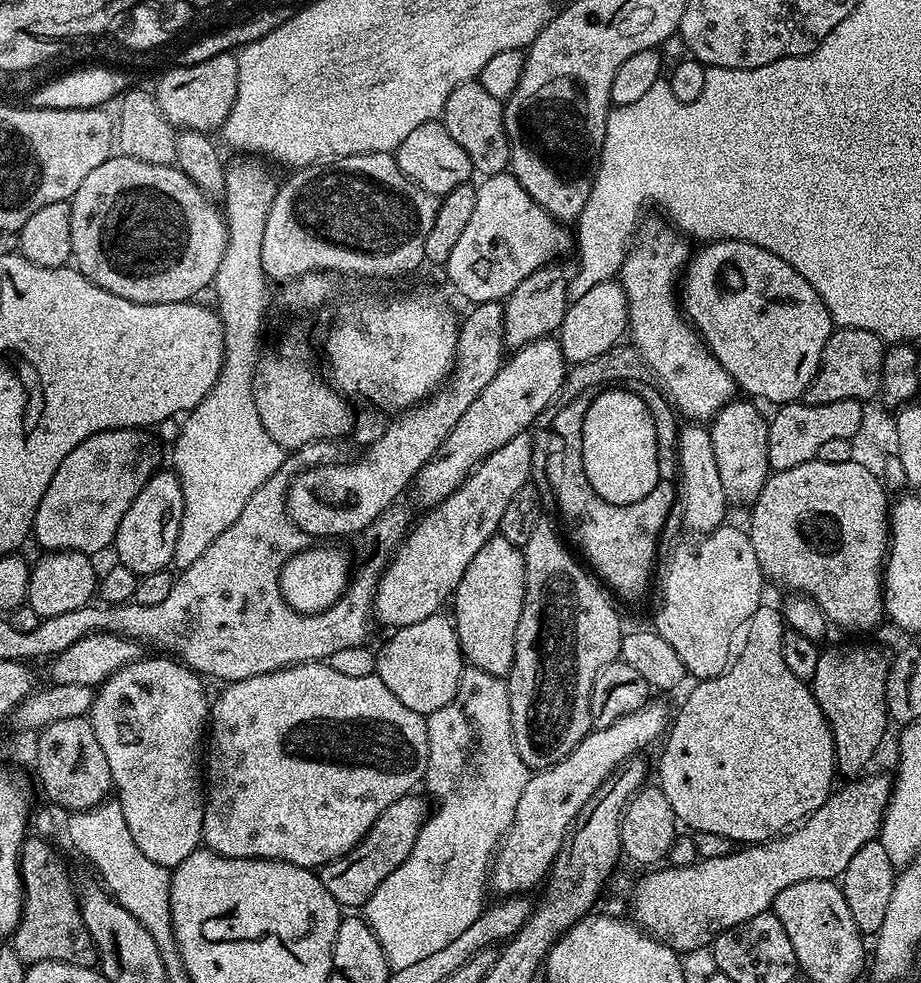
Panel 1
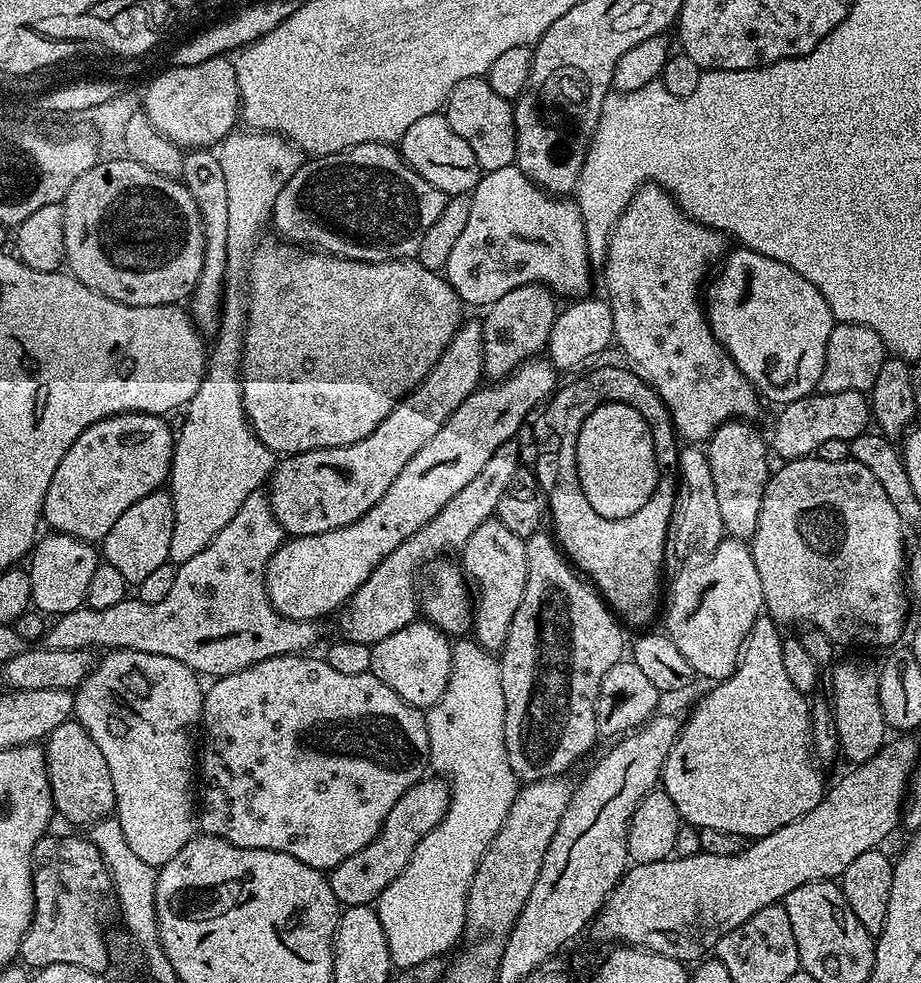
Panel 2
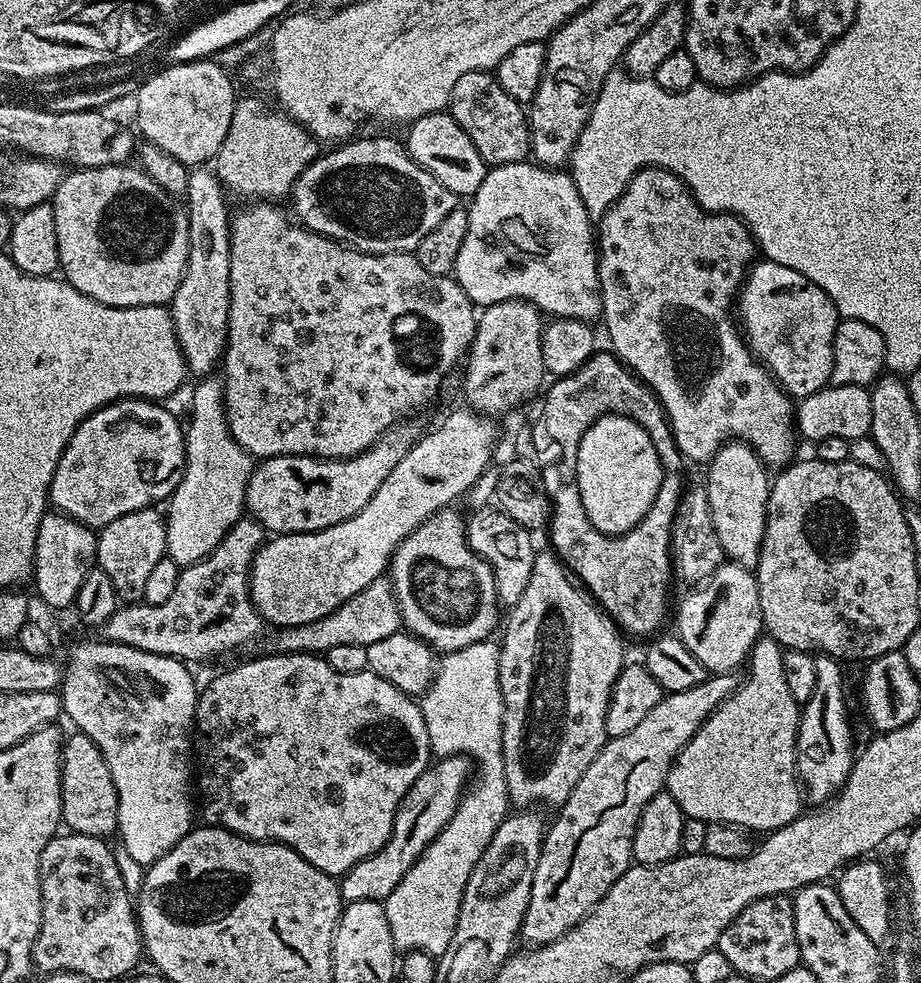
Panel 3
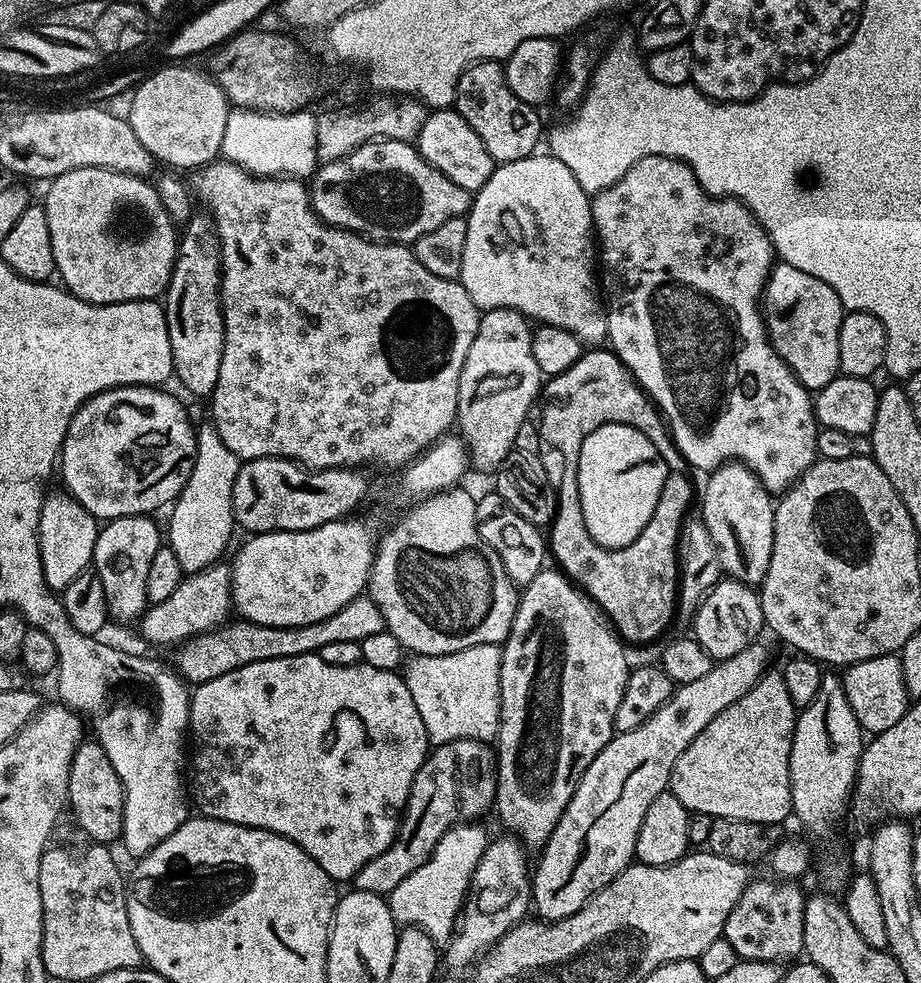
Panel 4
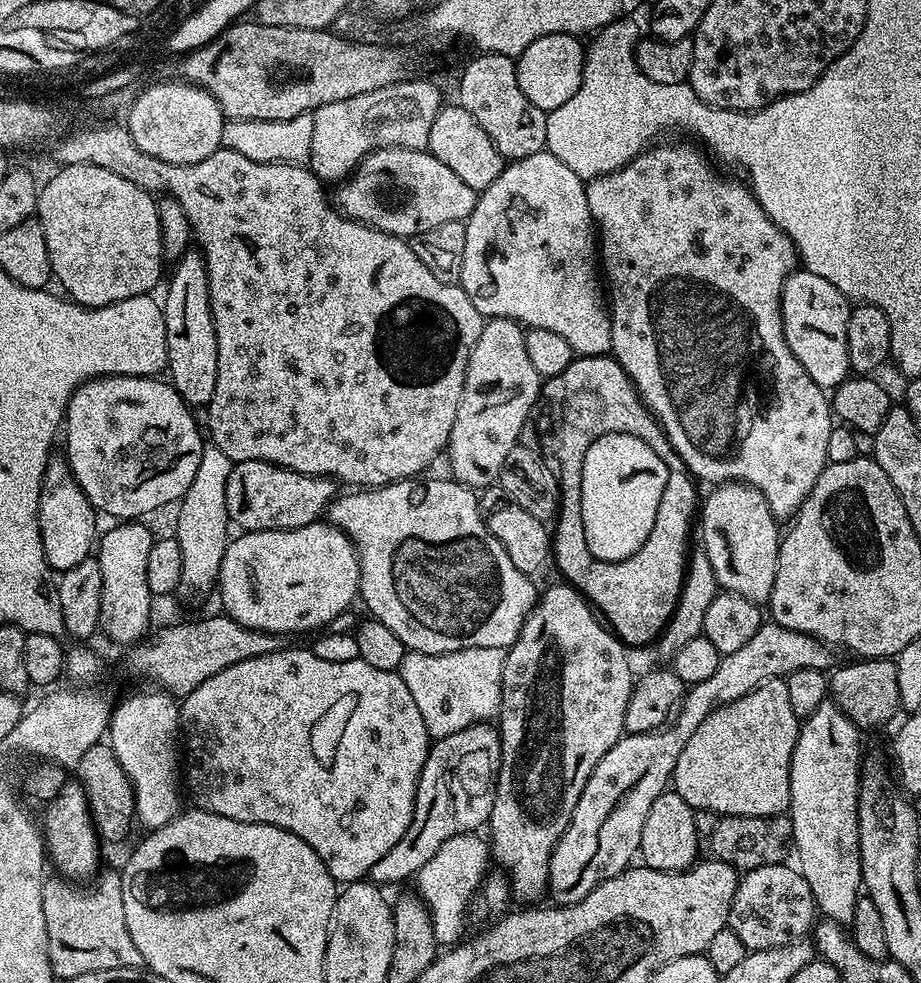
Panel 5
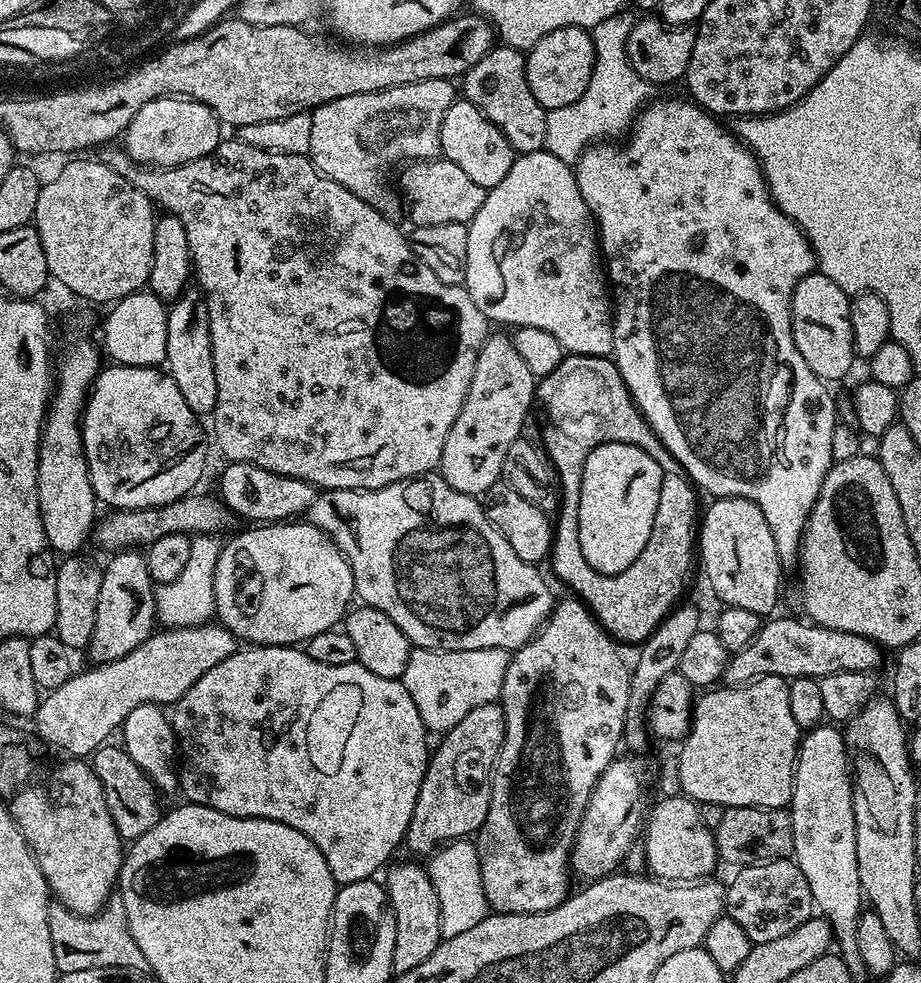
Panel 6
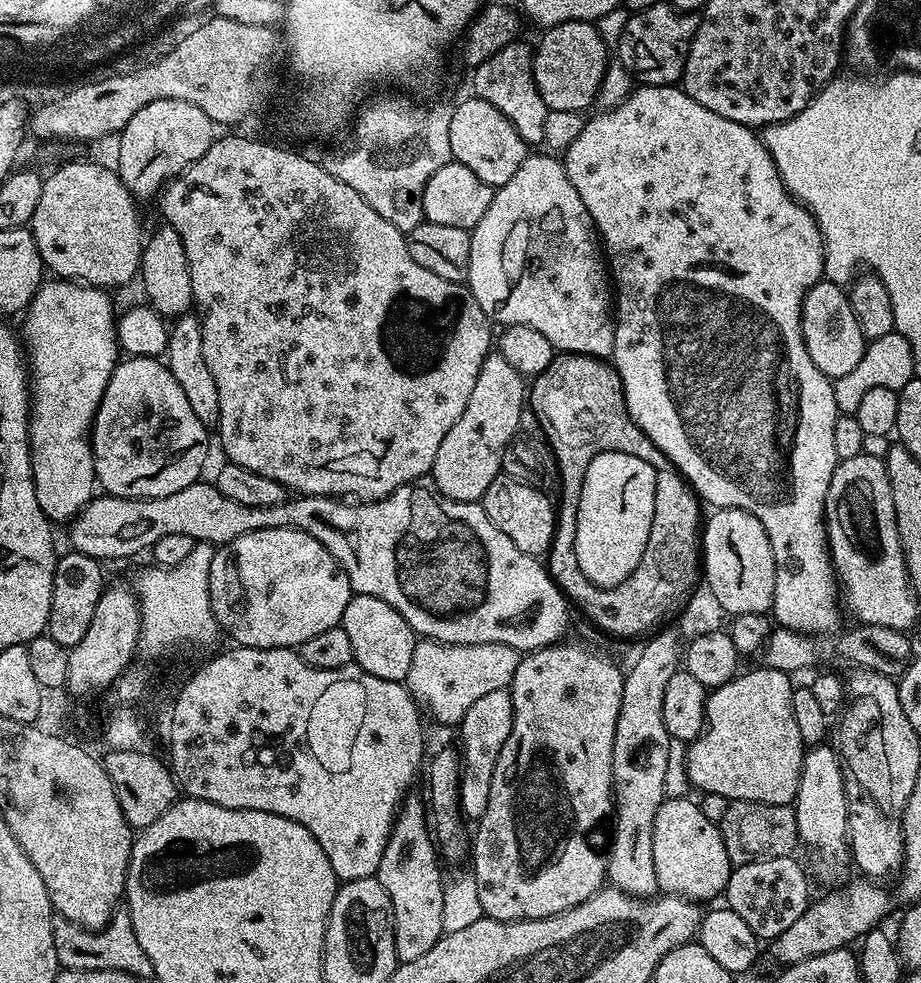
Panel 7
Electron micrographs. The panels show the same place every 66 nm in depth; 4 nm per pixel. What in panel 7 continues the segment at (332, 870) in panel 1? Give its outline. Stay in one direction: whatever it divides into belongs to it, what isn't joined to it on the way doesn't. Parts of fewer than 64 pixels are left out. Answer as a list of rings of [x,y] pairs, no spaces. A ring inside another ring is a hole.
[[[508,688],[493,690],[491,694],[478,698],[466,710],[466,714],[460,719],[458,731],[460,731],[460,811],[469,821],[479,821],[482,814],[486,814],[486,802],[490,802],[490,782],[494,779],[494,766],[498,762],[498,754],[502,754],[502,746],[506,746],[506,738],[510,738],[510,726],[514,722],[514,702],[512,693]]]

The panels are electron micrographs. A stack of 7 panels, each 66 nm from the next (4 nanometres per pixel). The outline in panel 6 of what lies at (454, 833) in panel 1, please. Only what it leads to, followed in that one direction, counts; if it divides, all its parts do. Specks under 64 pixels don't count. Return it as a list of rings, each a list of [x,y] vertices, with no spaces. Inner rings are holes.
[[[413,648],[408,656],[406,670],[402,677],[406,690],[410,690],[410,698],[414,698],[414,706],[418,706],[418,714],[422,714],[422,722],[429,733],[443,734],[449,732],[470,710],[483,704],[495,704],[499,701],[502,682],[506,678],[506,666],[510,659],[509,649],[483,648],[482,650],[458,650],[457,652],[438,652],[435,648]],[[461,838],[443,845],[427,861],[426,867],[434,894],[438,896],[441,937],[457,936],[466,930],[474,930],[478,922],[482,922],[490,915],[488,899],[482,890],[482,870],[478,862],[476,845],[471,839]]]

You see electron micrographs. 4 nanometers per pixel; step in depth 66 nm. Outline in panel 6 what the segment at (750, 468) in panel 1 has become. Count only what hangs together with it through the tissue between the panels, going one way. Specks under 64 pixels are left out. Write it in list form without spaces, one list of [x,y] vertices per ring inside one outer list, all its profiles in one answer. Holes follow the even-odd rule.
[[[726,496],[711,501],[708,513],[703,513],[702,523],[698,528],[698,560],[704,563],[704,572],[712,583],[712,592],[721,600],[721,605],[730,608],[741,608],[758,614],[761,618],[777,611],[776,603],[780,600],[780,572],[782,565],[778,550],[774,546],[774,534],[754,502],[737,496]]]

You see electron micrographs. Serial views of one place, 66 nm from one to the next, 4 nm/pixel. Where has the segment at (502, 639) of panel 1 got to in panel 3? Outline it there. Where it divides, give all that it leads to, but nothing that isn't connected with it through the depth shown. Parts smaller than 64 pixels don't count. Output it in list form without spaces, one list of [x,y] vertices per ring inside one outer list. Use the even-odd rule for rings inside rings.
[[[485,506],[473,511],[467,517],[468,545],[483,558],[492,568],[496,583],[496,599],[501,605],[511,606],[522,598],[522,590],[530,582],[530,574],[534,570],[534,558],[538,551],[532,545],[533,533],[523,528],[510,514],[500,511],[496,506]]]

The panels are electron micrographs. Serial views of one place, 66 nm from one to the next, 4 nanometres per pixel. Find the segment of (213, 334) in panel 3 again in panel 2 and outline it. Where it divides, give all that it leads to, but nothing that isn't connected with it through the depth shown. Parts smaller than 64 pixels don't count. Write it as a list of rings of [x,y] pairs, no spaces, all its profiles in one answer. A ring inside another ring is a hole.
[[[197,148],[184,153],[182,162],[182,183],[190,190],[200,211],[204,227],[204,261],[202,274],[190,297],[192,323],[201,333],[212,334],[220,327],[220,311],[224,302],[224,278],[228,274],[226,258],[226,226],[228,224],[228,200],[226,198],[226,177],[222,175],[222,162],[215,151]]]

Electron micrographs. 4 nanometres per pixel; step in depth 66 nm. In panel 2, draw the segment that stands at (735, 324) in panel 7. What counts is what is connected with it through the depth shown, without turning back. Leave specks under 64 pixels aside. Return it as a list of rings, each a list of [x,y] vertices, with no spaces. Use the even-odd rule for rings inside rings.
[[[649,182],[636,191],[618,218],[608,236],[608,254],[602,265],[604,288],[608,291],[606,299],[614,318],[612,335],[615,343],[620,343],[621,350],[633,360],[631,363],[660,395],[672,416],[672,425],[688,442],[707,441],[716,433],[718,426],[728,420],[752,418],[762,405],[756,387],[749,382],[746,374],[738,370],[712,332],[702,303],[702,289],[706,284],[704,275],[721,263],[726,252],[724,243],[726,237],[723,232],[691,220],[661,184]]]

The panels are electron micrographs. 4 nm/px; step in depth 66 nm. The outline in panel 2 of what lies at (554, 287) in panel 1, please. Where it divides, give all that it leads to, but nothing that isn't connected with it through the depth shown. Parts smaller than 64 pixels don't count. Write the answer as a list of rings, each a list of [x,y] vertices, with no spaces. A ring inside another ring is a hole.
[[[527,284],[502,294],[487,309],[484,325],[484,370],[489,377],[503,378],[526,360],[539,357],[547,349],[550,330],[556,321],[557,297],[543,284]]]

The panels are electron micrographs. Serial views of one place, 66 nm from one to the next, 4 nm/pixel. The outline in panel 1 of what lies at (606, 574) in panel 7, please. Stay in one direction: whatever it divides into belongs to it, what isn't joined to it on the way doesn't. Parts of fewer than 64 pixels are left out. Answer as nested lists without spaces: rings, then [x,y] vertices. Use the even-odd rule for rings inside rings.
[[[608,386],[596,394],[588,401],[588,409],[580,427],[584,473],[590,486],[594,486],[597,494],[608,504],[633,504],[646,498],[646,494],[650,494],[650,490],[654,490],[661,479],[654,418],[646,402],[642,402],[635,390],[624,386]]]

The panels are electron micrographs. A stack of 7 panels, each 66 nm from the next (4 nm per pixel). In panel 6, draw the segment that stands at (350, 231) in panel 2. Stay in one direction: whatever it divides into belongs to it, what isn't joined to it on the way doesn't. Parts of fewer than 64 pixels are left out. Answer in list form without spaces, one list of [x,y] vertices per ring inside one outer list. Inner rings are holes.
[[[437,158],[408,162],[403,168],[398,188],[401,193],[408,192],[406,214],[408,210],[413,225],[438,226],[442,222],[467,224],[474,218],[474,214],[478,214],[478,210],[482,210],[486,189],[478,186],[478,182],[472,181],[458,166],[454,166],[454,162]]]

